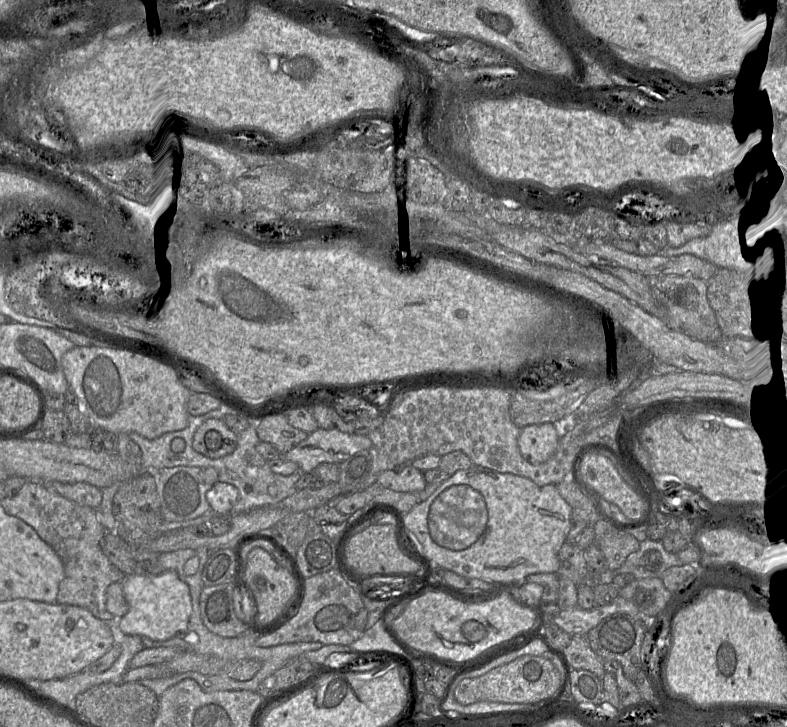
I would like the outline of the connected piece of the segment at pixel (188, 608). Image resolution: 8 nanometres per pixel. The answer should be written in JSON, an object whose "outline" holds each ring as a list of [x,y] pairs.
{"outline":[[[176,572],[125,575],[120,583],[128,604],[128,612],[119,619],[123,634],[164,641],[185,632],[192,613],[192,599],[188,585]]]}

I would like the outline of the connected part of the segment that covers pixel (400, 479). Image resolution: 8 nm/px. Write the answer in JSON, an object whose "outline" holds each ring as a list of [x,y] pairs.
{"outline":[[[411,464],[397,466],[379,473],[376,482],[396,492],[417,492],[427,485],[423,472]]]}

